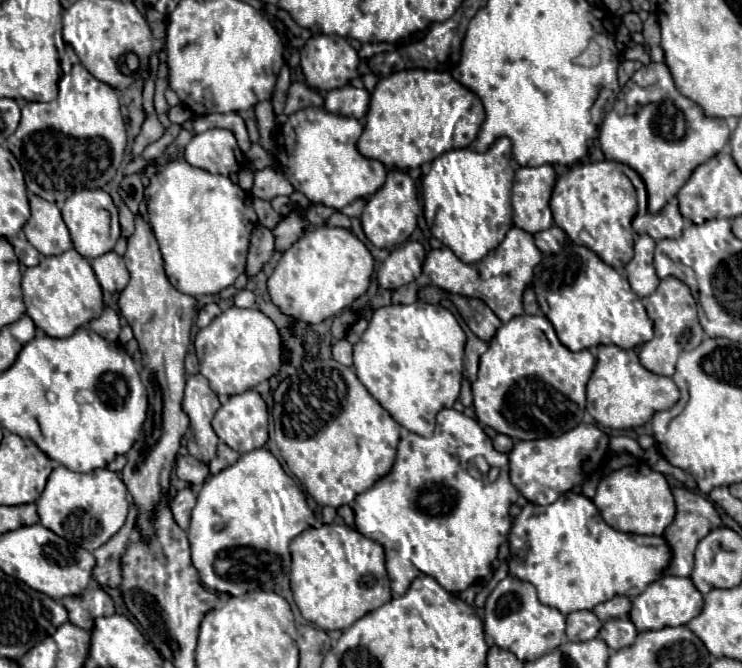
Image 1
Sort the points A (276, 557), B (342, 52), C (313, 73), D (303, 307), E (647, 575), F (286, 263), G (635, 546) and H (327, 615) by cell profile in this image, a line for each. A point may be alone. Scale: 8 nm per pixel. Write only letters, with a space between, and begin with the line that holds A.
A
B C
D F
E G
H

